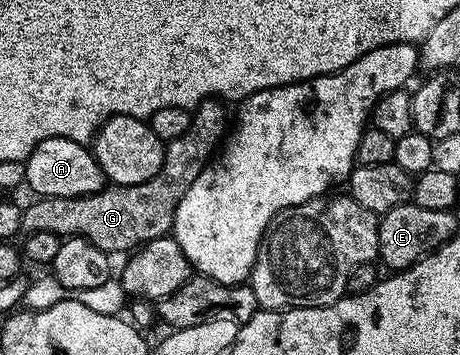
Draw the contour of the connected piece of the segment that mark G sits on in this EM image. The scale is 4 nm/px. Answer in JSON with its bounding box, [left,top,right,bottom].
[22,98,228,254]

